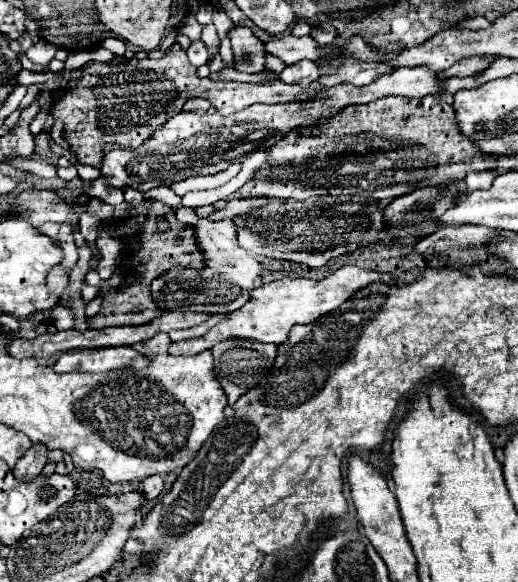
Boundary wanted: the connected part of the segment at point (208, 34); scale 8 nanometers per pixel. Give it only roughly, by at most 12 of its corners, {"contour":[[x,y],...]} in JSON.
{"contour":[[213,24],[203,26],[201,40],[209,62],[219,54],[221,38]]}

